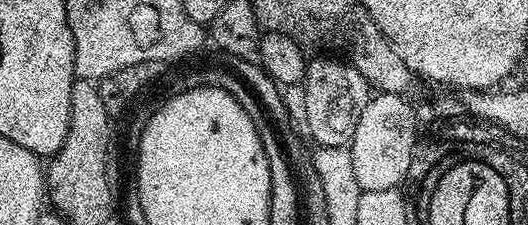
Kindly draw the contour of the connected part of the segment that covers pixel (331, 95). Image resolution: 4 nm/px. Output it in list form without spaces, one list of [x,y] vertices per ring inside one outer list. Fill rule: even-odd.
[[[341,57],[310,58],[305,69],[303,84],[306,89],[306,117],[304,126],[309,126],[308,138],[314,139],[317,147],[348,148],[353,142],[356,126],[371,98],[371,85]]]

